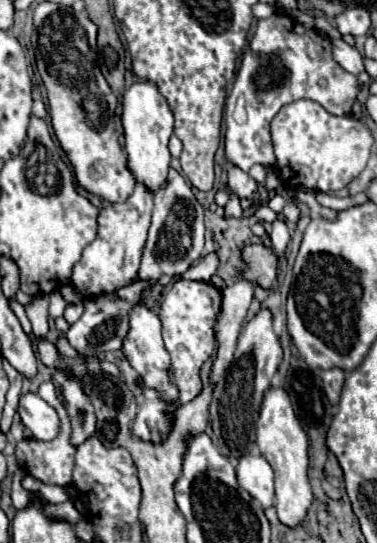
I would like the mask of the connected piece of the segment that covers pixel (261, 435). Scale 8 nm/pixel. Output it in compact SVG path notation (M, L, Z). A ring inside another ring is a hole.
M270 387L264 393L260 415L256 421L256 445L274 469L278 517L282 523L294 527L304 519L314 495L312 495L310 481L306 475L306 471L308 471L308 435L302 431L284 387Z

